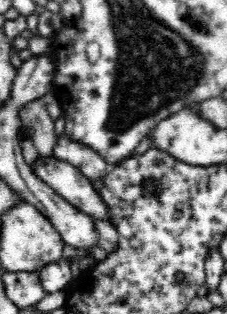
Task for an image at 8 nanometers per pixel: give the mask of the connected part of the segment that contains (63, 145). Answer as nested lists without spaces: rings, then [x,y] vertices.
[[[66,133],[57,137],[53,154],[56,158],[69,162],[82,171],[92,182],[105,177],[110,170],[110,164],[96,150],[86,147],[84,143],[78,143],[70,139]]]

